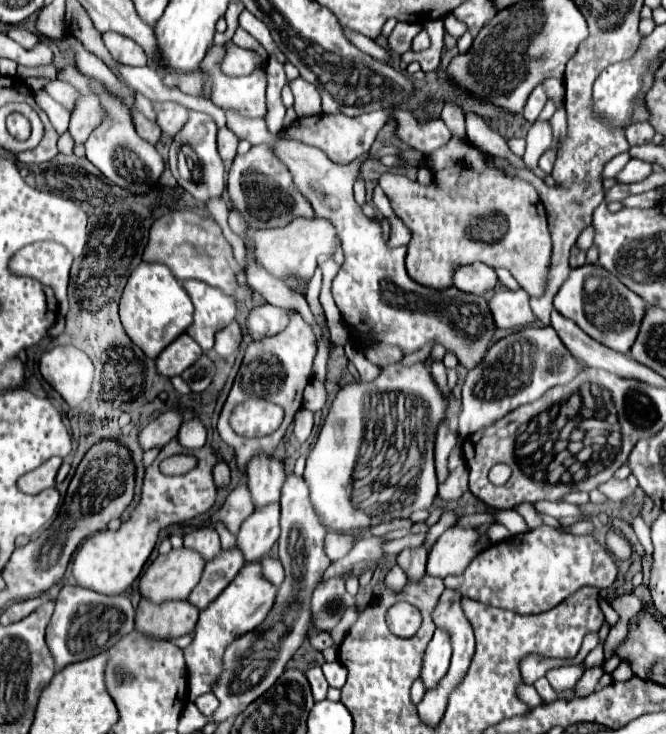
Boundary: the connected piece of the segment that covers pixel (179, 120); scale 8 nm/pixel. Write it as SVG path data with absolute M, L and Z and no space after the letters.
M174 101L154 103L154 111L156 111L156 121L160 129L170 137L174 137L186 125L188 111L184 111L180 103L174 103Z

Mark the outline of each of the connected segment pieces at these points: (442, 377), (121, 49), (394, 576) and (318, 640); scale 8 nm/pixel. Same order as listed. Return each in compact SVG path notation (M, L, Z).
M438 361L433 363L431 367L432 379L434 379L434 383L438 385L438 389L444 393L444 397L450 393L450 389L448 389L448 377L446 377L446 368L442 361Z
M108 31L102 33L104 45L110 51L110 55L122 63L122 65L132 65L132 67L140 67L146 65L146 53L142 51L142 47L138 43L134 43L132 39L126 39L124 35L118 35L116 31Z
M394 565L394 567L388 571L388 575L386 575L384 581L386 581L386 585L388 585L390 589L398 591L398 589L402 589L402 587L406 585L408 577L406 577L406 571L402 571L400 565Z
M318 633L318 635L310 637L310 643L312 643L312 647L316 647L318 651L324 651L324 649L328 649L328 647L334 645L334 639L332 639L330 633Z

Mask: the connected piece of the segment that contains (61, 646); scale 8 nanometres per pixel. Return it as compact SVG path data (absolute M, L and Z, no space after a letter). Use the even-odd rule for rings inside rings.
M66 585L56 599L56 609L46 629L46 643L54 657L56 671L62 671L66 665L108 651L108 647L114 647L114 643L130 631L134 631L134 607L128 597L106 597L84 587Z

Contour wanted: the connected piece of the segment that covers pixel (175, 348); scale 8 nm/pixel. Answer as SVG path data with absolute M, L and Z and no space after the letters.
M184 333L158 355L156 367L164 377L176 377L184 369L194 365L200 355L202 355L200 345L188 333Z

